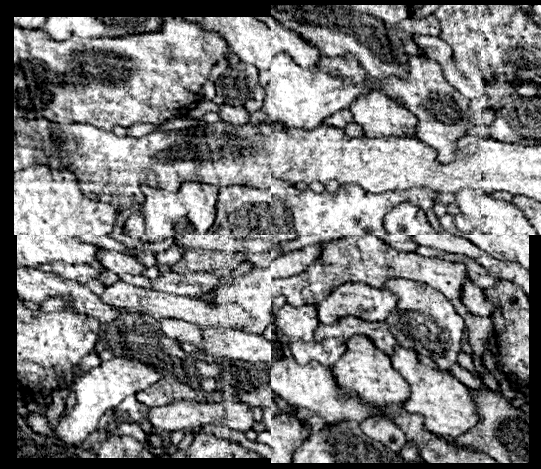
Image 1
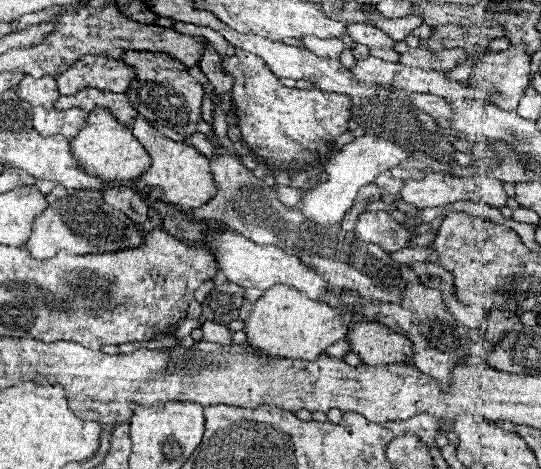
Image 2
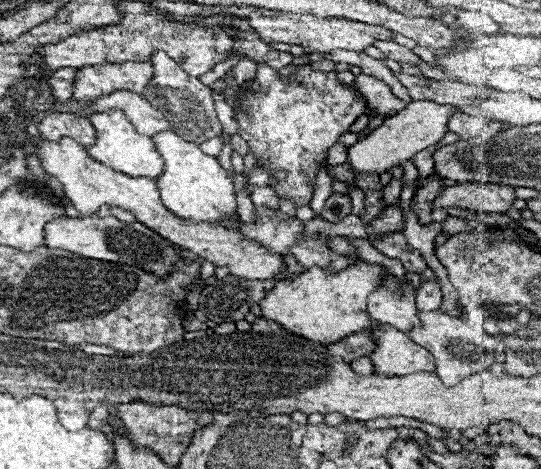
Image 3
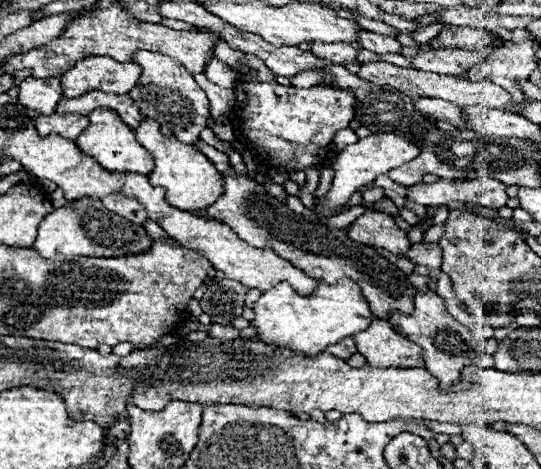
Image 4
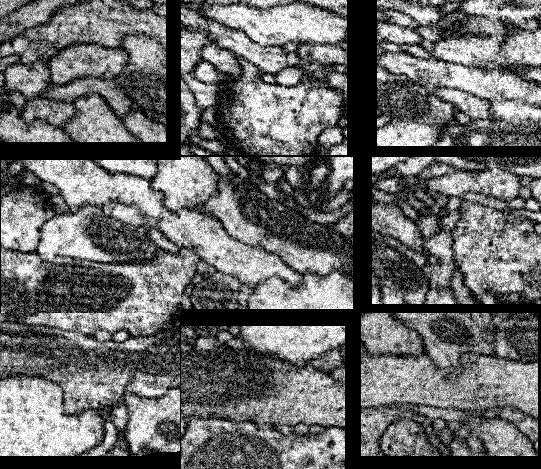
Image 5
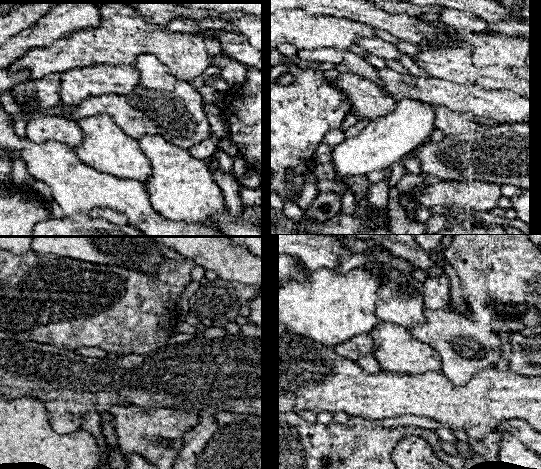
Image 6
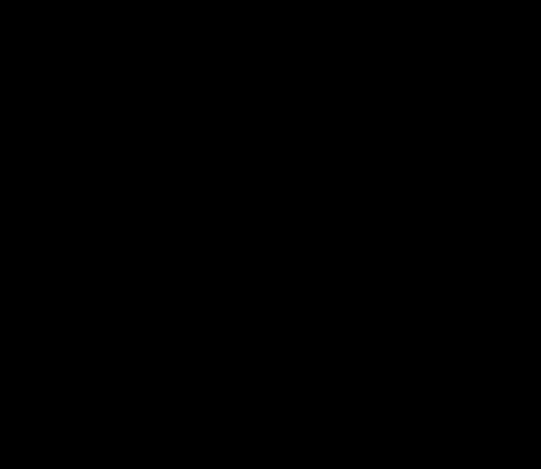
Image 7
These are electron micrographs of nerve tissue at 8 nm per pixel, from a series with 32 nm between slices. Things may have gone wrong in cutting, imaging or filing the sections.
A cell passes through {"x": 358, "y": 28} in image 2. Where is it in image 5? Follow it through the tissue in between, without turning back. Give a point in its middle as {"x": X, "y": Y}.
{"x": 403, "y": 36}

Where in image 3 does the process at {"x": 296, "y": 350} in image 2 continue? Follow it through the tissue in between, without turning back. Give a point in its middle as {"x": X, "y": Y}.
{"x": 325, "y": 307}

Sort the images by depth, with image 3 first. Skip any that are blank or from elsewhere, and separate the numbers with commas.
3, 6, 5, 4, 1, 2

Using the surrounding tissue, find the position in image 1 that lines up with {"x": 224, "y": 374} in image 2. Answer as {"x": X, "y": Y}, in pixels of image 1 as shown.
{"x": 238, "y": 156}

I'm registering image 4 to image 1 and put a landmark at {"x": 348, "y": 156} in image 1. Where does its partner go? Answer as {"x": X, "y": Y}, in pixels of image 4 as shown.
{"x": 349, "y": 386}

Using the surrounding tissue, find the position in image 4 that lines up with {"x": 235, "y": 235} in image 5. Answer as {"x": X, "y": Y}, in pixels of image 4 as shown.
{"x": 243, "y": 240}

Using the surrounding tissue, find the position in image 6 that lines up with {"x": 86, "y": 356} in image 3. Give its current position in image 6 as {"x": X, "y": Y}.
{"x": 76, "y": 359}

